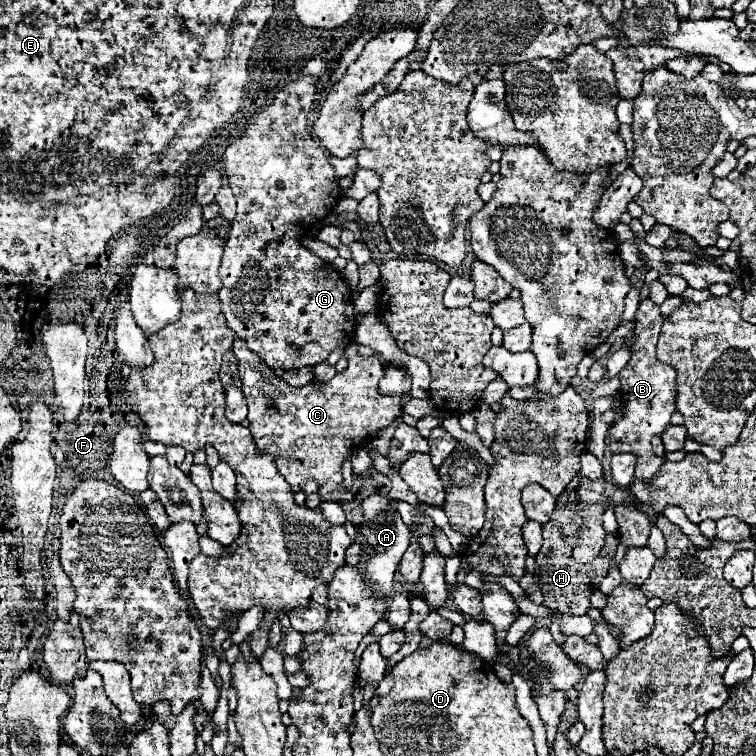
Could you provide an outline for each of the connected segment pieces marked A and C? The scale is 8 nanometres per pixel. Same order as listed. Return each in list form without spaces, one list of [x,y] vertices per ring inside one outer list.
[[[370,496],[362,500],[364,522],[358,526],[358,542],[364,546],[364,566],[366,566],[364,580],[366,584],[370,584],[370,590],[378,592],[378,596],[382,598],[386,598],[392,592],[400,558],[406,552],[412,538],[412,532],[402,522],[396,506],[398,502],[390,500],[388,496]]]
[[[236,338],[232,350],[238,358],[254,444],[276,458],[278,472],[286,478],[292,490],[302,490],[310,480],[320,486],[326,482],[342,484],[342,464],[346,454],[352,454],[358,442],[374,436],[402,414],[400,396],[382,396],[378,392],[378,382],[386,370],[382,360],[378,356],[358,356],[356,342],[346,348],[348,368],[344,372],[336,374],[330,382],[310,382],[300,388],[290,386],[276,376],[270,366],[248,350],[244,340]]]

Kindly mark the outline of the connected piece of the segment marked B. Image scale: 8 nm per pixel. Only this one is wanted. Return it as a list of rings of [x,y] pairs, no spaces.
[[[644,298],[638,304],[636,316],[634,316],[634,336],[630,344],[630,360],[622,368],[620,376],[620,392],[618,398],[624,404],[624,416],[620,422],[610,426],[610,450],[616,452],[632,452],[636,454],[636,472],[638,480],[650,480],[660,466],[664,464],[662,458],[654,456],[650,440],[656,434],[662,434],[664,428],[670,424],[672,414],[676,412],[676,372],[668,364],[662,364],[656,358],[656,342],[662,328],[664,316],[660,314],[660,306],[654,304],[650,298]]]

